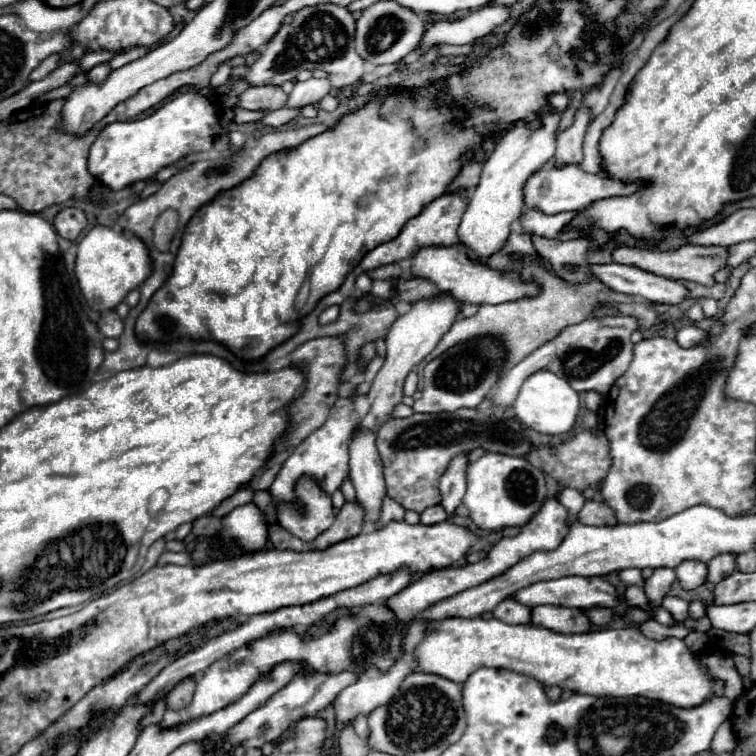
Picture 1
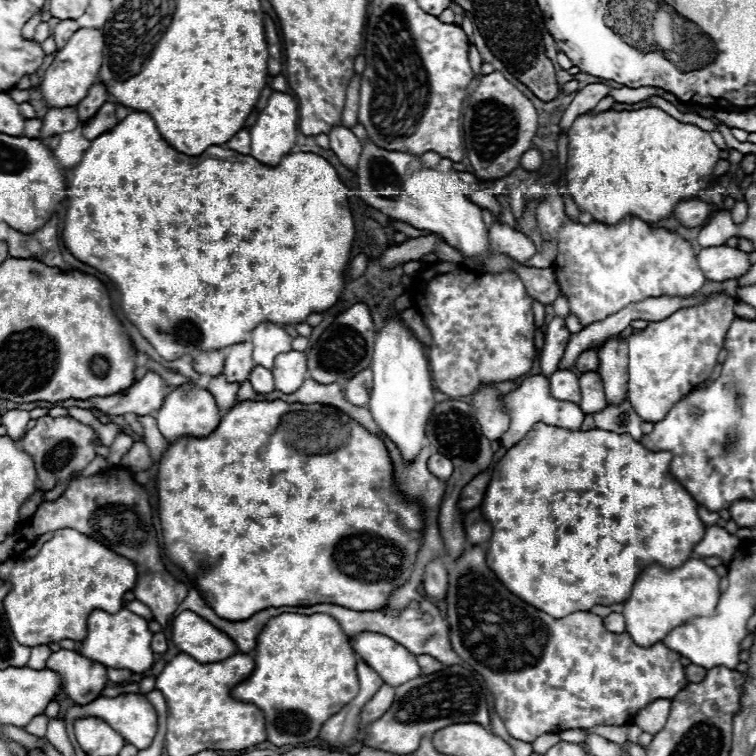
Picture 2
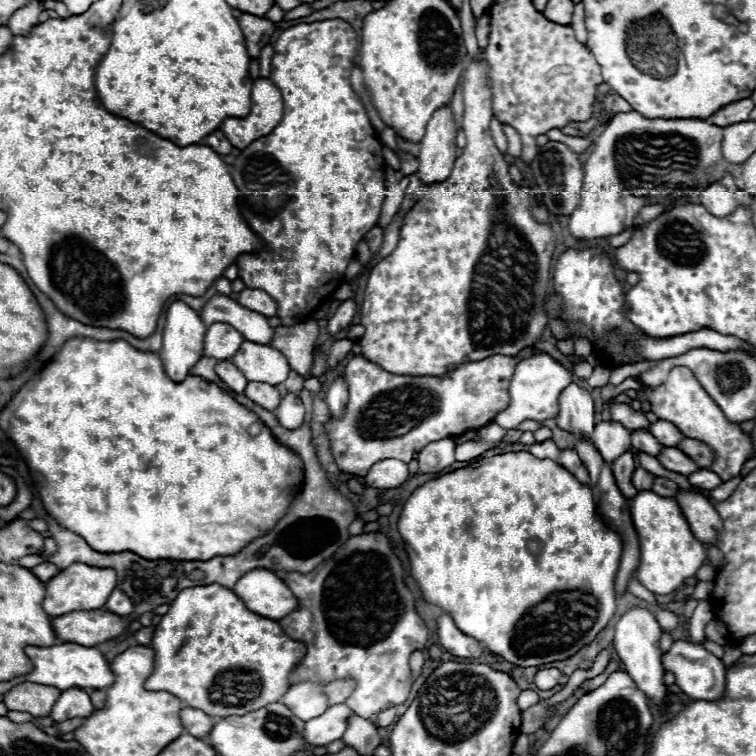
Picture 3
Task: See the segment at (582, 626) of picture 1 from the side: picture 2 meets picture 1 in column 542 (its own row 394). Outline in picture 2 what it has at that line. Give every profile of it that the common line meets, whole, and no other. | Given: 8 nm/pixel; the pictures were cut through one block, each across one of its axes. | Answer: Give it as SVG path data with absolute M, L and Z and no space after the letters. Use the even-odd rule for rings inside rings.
M610 338L598 348L598 374L604 384L608 404L622 404L628 392L628 344L626 340Z

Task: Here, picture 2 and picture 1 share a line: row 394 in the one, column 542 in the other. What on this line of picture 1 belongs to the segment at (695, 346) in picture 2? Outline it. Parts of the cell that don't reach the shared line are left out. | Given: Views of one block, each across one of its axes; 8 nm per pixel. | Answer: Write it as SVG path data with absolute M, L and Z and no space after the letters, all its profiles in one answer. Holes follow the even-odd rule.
M446 618L436 622L428 636L416 648L418 668L422 672L438 674L448 680L462 684L474 670L478 668L506 668L512 672L534 676L542 686L560 686L566 690L576 690L580 694L592 696L646 696L660 700L670 706L692 708L700 706L700 702L712 698L712 694L724 694L724 684L718 678L708 678L700 662L696 662L694 654L686 648L684 640L680 638L666 638L666 640L650 640L640 634L638 628L624 628L624 630L594 630L586 634L558 634L542 626L534 624L520 624L510 626L496 618Z

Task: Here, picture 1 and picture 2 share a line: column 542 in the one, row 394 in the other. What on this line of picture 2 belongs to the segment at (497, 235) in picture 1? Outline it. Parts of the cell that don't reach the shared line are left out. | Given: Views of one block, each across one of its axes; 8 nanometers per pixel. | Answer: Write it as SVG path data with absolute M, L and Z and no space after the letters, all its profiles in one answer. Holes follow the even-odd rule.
M148 372L140 382L136 382L128 390L122 390L112 396L94 396L90 398L90 402L92 410L98 410L106 416L124 416L124 414L148 416L162 406L166 390L168 390L166 382L158 374Z

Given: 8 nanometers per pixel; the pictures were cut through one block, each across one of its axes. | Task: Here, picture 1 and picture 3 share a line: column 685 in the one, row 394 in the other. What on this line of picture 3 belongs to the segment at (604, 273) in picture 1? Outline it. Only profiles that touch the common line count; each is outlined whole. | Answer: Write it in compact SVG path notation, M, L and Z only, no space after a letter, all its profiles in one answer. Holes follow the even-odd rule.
M290 392L280 400L280 406L274 410L274 414L284 428L294 430L304 422L304 404L296 392Z

